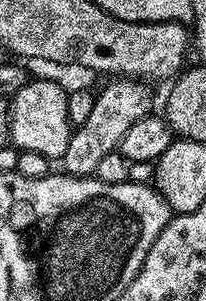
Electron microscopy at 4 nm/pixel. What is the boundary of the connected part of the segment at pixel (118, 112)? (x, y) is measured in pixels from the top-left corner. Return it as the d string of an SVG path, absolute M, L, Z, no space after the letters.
M114 79L94 99L92 113L82 126L73 130L68 151L60 159L63 170L71 177L89 177L97 174L98 164L105 156L121 146L124 135L132 123L151 116L154 97L142 79Z

